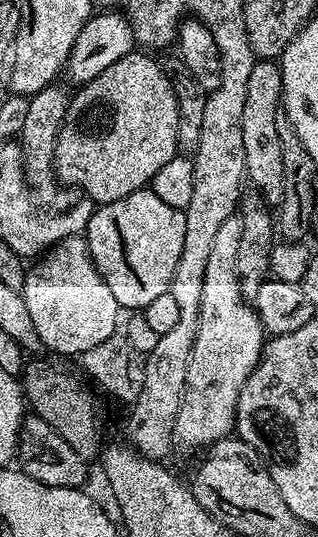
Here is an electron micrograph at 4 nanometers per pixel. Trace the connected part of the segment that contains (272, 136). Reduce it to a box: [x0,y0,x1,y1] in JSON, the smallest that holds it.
[238,59,286,207]

